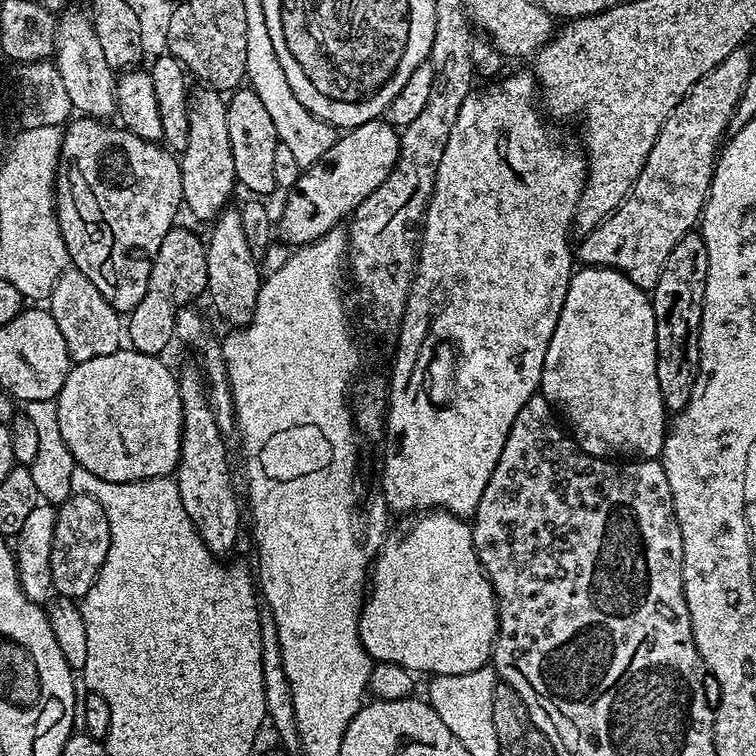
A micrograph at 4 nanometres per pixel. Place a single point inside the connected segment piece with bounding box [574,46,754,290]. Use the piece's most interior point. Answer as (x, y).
(667, 200)

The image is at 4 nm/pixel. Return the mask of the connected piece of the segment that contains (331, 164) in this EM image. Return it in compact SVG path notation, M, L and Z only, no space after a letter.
M377 118L345 131L323 160L301 171L294 190L287 193L288 201L280 212L280 220L278 216L279 239L281 236L291 246L312 244L331 228L347 221L357 206L386 182L399 153L400 132L387 119Z

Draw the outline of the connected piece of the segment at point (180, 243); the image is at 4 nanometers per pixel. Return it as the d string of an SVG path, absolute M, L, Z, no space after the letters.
M173 226L162 238L162 244L155 255L155 262L150 270L150 282L147 283L146 294L143 295L142 302L138 304L132 313L129 313L126 322L126 338L129 345L136 352L160 356L164 350L173 343L176 332L176 316L181 308L193 303L200 294L207 291L207 254L203 239L200 240L194 233L181 226Z

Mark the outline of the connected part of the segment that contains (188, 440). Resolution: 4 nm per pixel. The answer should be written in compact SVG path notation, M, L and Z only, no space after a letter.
M188 368L179 373L180 397L184 414L184 429L180 443L180 462L176 465L174 479L178 486L178 494L182 494L182 506L186 506L186 514L190 514L190 522L198 530L202 542L217 558L223 557L236 544L240 536L240 504L236 501L236 488L232 485L232 476L228 473L228 448L224 445L225 433L221 432L214 410L208 401L206 381L199 371Z

